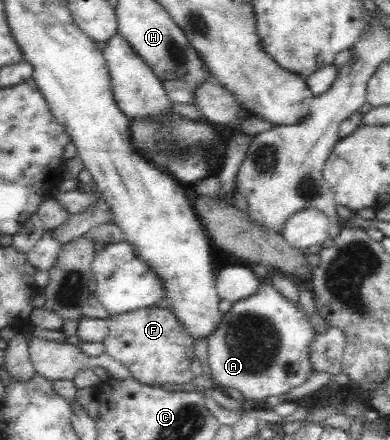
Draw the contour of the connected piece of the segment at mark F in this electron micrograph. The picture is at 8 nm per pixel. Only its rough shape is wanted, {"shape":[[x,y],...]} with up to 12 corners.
{"shape":[[163,307],[109,316],[139,384],[191,384],[196,339]]}

